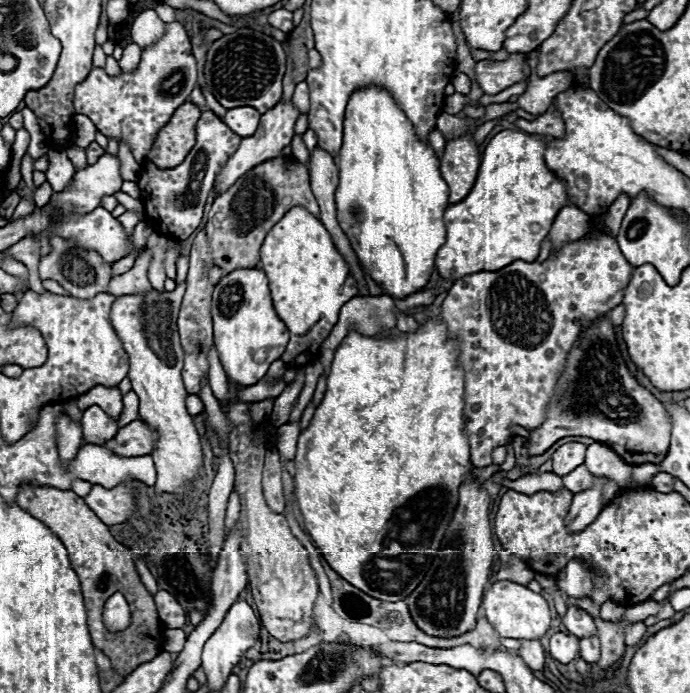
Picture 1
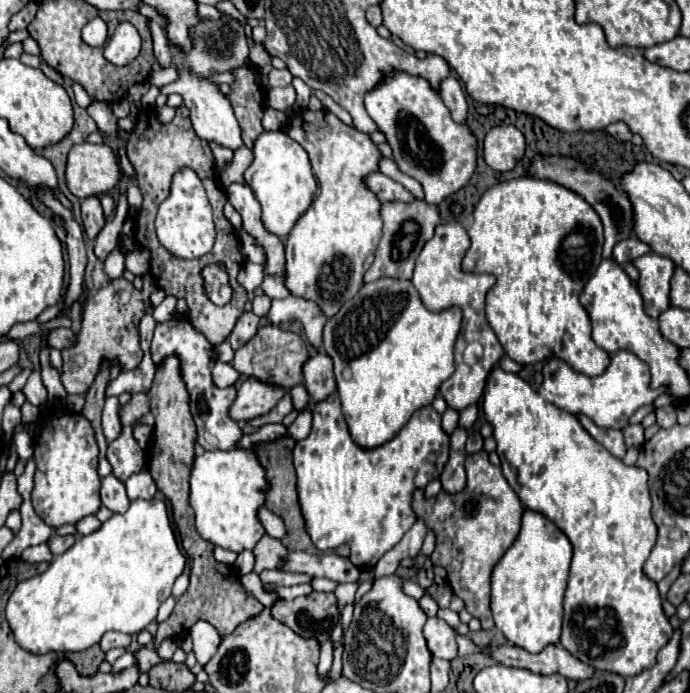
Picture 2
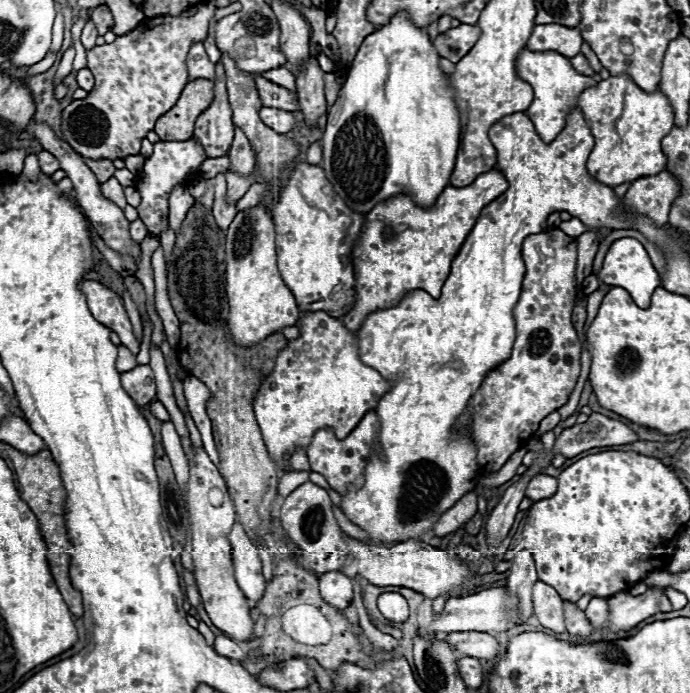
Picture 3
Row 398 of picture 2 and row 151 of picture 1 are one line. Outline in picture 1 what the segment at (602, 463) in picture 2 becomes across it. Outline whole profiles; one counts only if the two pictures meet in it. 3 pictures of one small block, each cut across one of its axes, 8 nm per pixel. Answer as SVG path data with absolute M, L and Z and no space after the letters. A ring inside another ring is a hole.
M502 130L498 132L490 142L488 146L484 148L482 152L482 162L480 162L480 170L478 170L478 178L476 178L476 184L474 188L470 190L470 194L458 202L458 204L452 204L446 208L444 212L444 224L446 224L446 242L442 244L442 248L438 250L436 254L436 268L440 272L442 278L446 280L458 280L460 276L466 276L468 272L480 272L480 270L488 270L488 272L494 272L496 268L504 268L504 264L512 264L512 260L528 260L528 262L534 262L538 258L538 252L540 252L540 246L542 246L542 240L546 238L556 214L564 208L564 206L570 206L570 196L566 192L566 182L562 178L558 178L552 170L548 170L546 166L546 160L544 160L544 150L548 146L548 140L546 136L542 134L524 134L524 132L518 132L518 130Z

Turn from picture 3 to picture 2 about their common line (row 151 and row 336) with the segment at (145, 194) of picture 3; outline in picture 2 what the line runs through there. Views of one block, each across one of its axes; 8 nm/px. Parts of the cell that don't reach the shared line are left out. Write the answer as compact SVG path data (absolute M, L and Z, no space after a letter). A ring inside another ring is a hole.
M172 318L164 324L156 324L150 352L152 352L152 360L156 364L160 364L170 354L176 354L180 358L182 378L184 378L188 392L190 392L192 418L194 418L196 428L198 428L196 442L204 450L234 450L236 444L240 442L240 438L244 436L240 424L228 416L228 410L230 410L232 402L236 400L236 388L234 386L230 386L230 388L214 386L214 382L212 382L212 368L216 362L214 346L200 332L196 332L188 320Z

